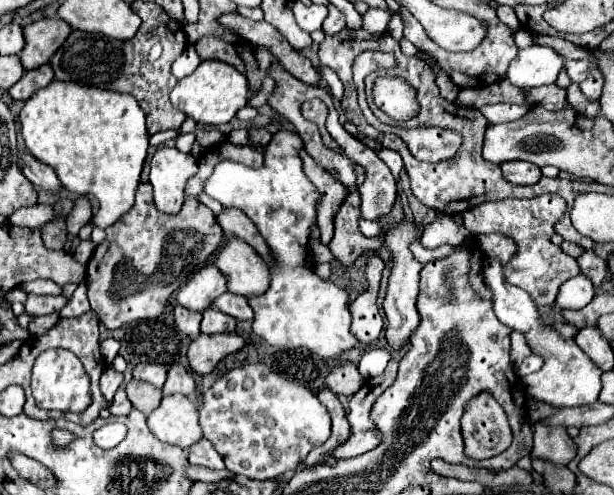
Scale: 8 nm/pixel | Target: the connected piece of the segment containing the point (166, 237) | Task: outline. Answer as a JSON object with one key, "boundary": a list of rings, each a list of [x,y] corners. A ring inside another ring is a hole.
{"boundary":[[[223,141],[221,145],[201,153],[199,173],[187,183],[187,201],[183,203],[181,213],[159,213],[153,203],[151,183],[141,183],[137,187],[133,209],[127,211],[115,225],[107,227],[105,241],[97,245],[91,261],[87,263],[87,295],[91,301],[91,309],[99,315],[101,323],[107,329],[119,329],[131,321],[159,317],[171,293],[177,291],[181,283],[185,283],[187,267],[189,275],[195,273],[199,265],[203,265],[211,257],[211,253],[217,251],[223,239],[223,229],[219,229],[215,213],[195,195],[203,193],[207,177],[223,159],[231,159],[237,163],[257,163],[257,167],[263,165],[261,151],[249,145],[235,145],[231,141]],[[185,235],[193,235],[197,243],[189,247],[187,243],[183,243],[183,239],[187,239]]]}

